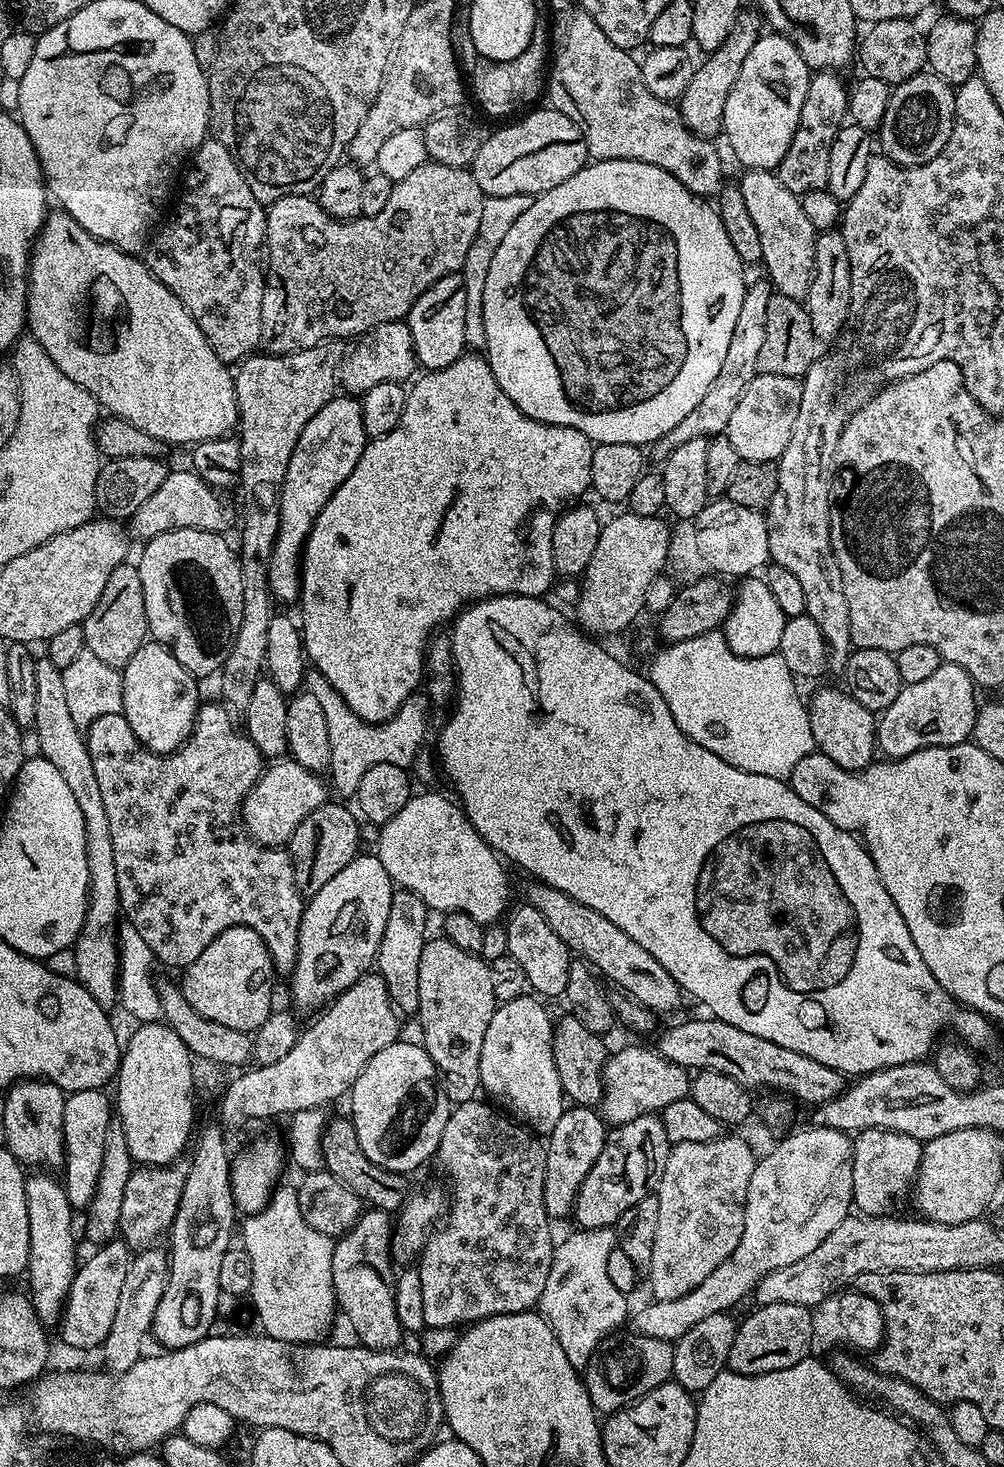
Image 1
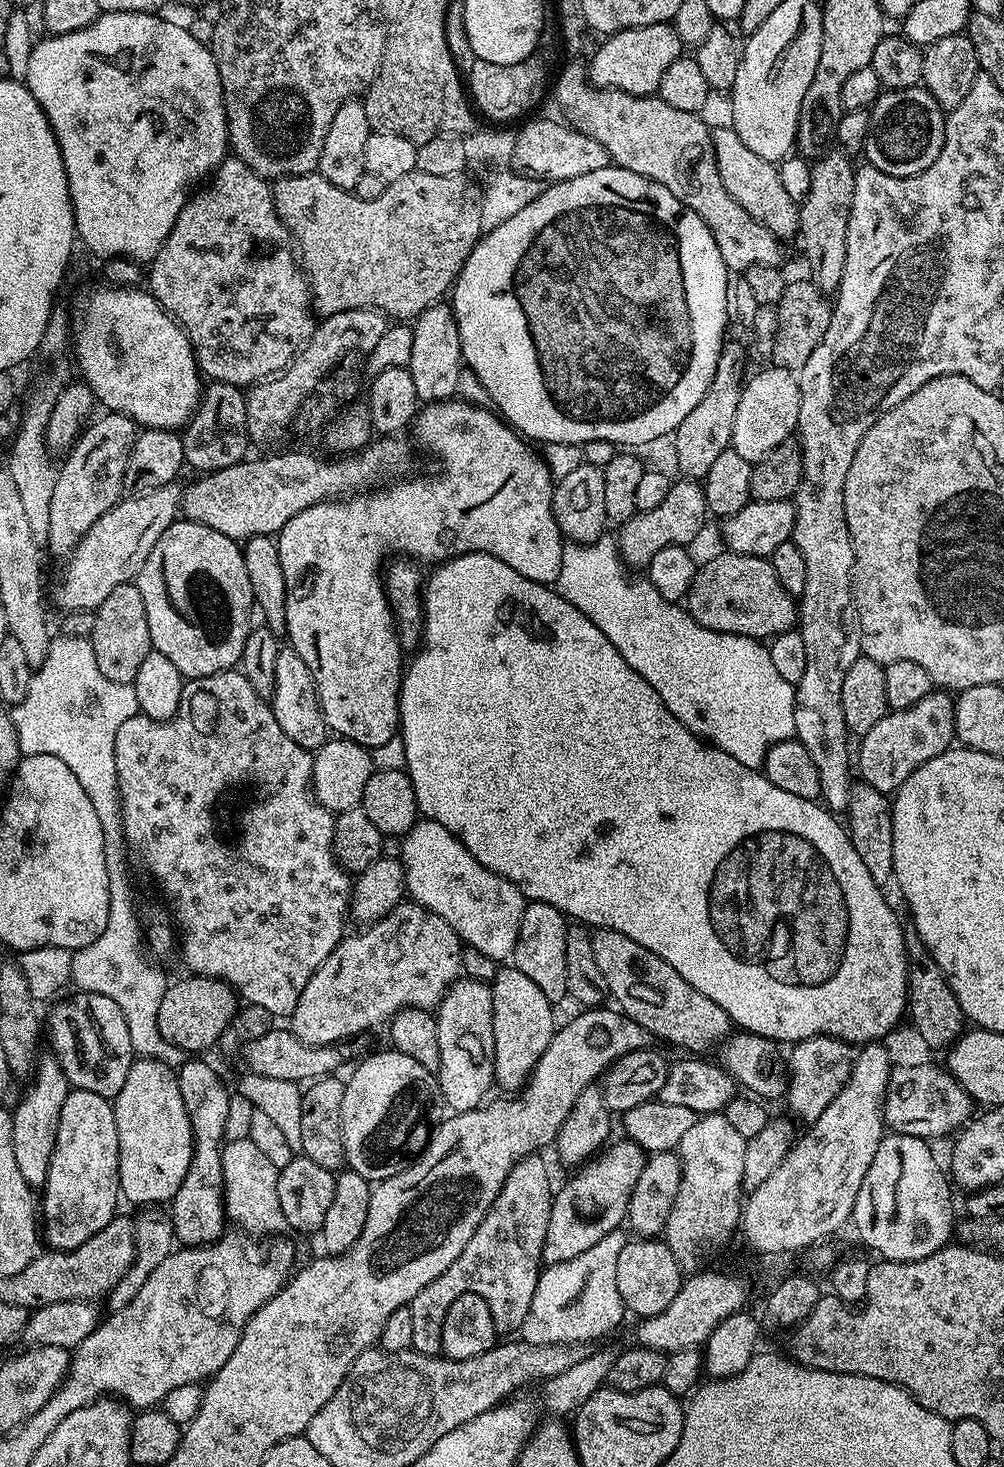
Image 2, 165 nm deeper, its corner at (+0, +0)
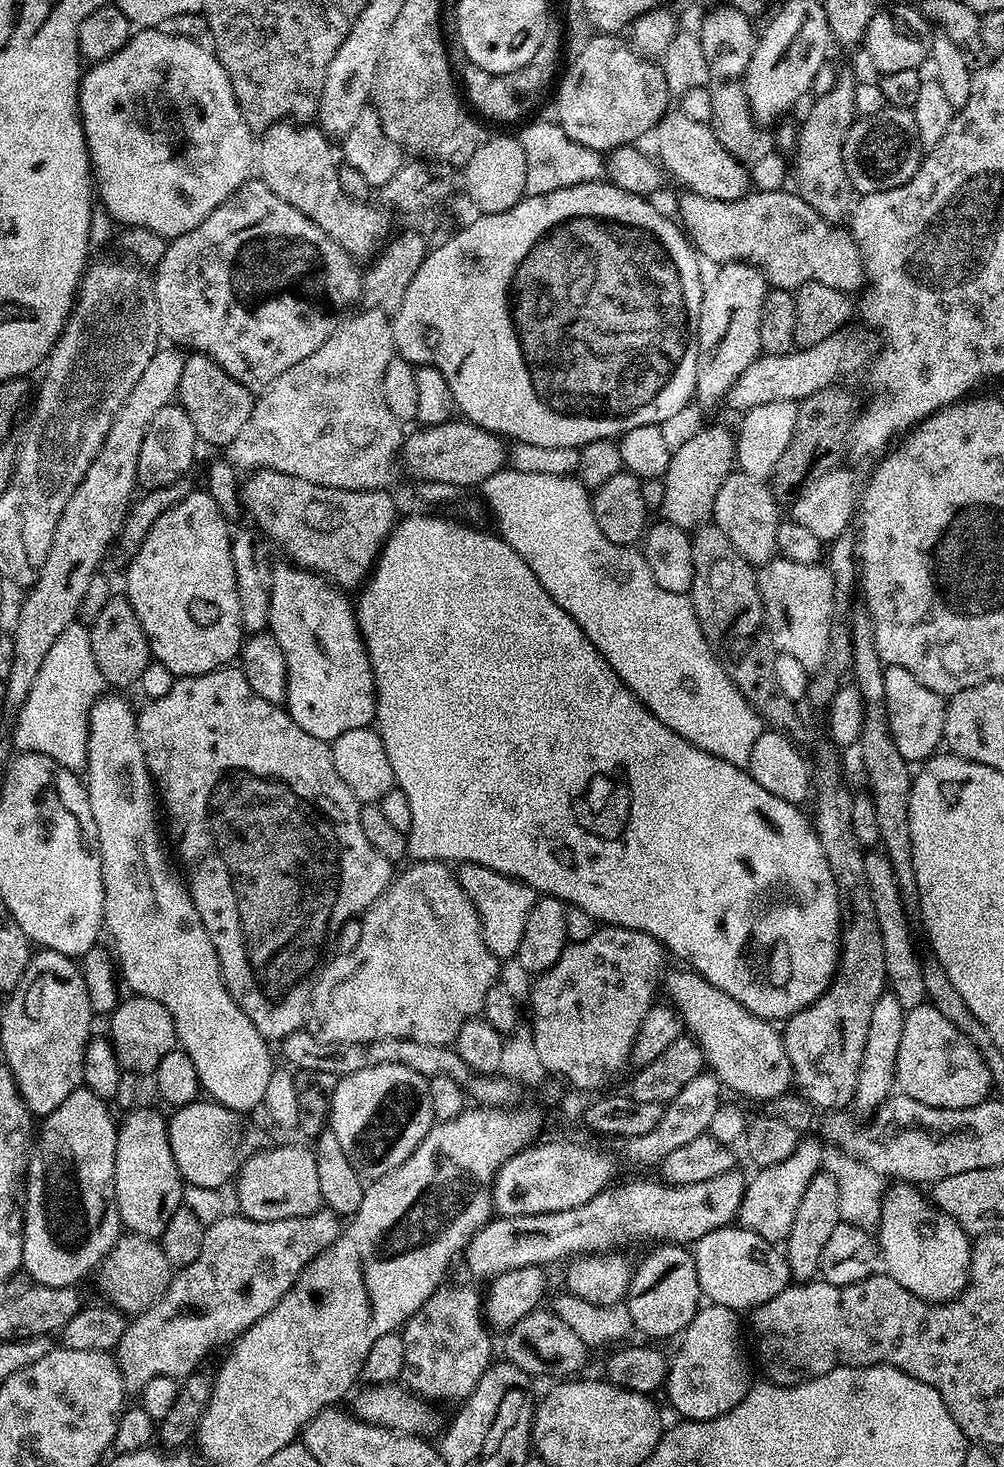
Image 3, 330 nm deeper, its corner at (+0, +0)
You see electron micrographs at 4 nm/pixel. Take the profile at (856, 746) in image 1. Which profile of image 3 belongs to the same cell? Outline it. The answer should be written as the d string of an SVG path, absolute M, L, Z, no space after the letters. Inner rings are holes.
M868 850L864 853L864 865L866 866L866 886L869 888L870 902L873 903L873 912L877 918L878 930L882 938L882 954L884 955L884 975L886 984L898 998L898 1006L904 1008L905 1013L914 1010L920 1004L925 1003L923 972L921 959L916 958L916 950L912 946L912 932L908 929L908 916L904 906L904 899L900 897L898 890L898 878L894 878L894 866L890 866L890 858L882 850Z

